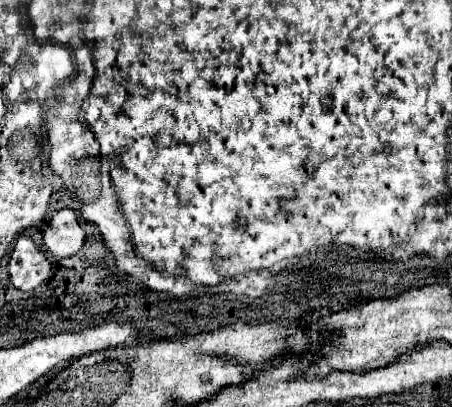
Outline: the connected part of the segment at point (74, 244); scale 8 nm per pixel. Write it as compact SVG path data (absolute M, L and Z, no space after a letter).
M64 208L56 212L50 224L44 230L44 246L58 258L66 258L76 254L86 240L86 232L78 222L74 210Z

